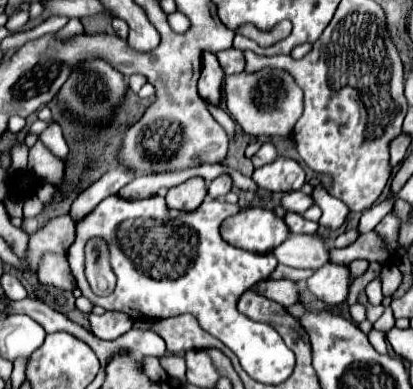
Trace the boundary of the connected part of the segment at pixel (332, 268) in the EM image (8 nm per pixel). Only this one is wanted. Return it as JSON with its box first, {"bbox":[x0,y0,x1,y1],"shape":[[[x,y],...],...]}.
{"bbox":[307,264,351,304],"shape":[[[325,264],[307,280],[307,290],[325,304],[341,304],[347,298],[349,284],[351,276],[347,266]]]}

